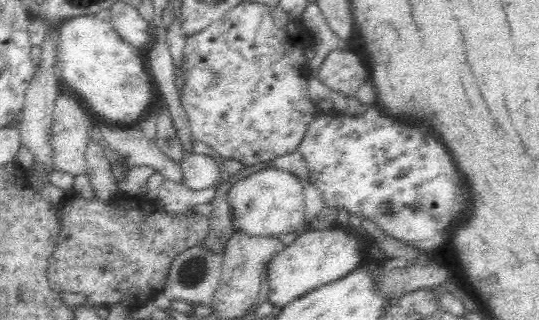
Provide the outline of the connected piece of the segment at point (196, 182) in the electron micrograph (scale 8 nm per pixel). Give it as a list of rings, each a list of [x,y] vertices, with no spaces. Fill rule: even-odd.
[[[185,154],[181,163],[182,184],[189,190],[200,191],[216,184],[221,168],[214,158],[199,154]]]

